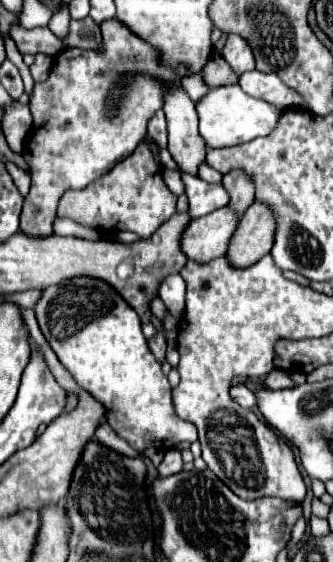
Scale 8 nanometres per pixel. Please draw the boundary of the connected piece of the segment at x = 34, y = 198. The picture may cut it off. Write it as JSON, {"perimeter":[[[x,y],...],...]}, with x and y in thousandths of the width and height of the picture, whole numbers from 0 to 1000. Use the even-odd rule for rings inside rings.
{"perimeter":[[[351,32],[315,36],[303,43],[309,82],[297,89],[195,85],[153,125],[153,135],[129,149],[105,149],[87,181],[99,203],[99,242],[75,249],[69,281],[93,299],[93,338],[75,349],[63,377],[63,409],[93,420],[147,420],[159,413],[159,391],[171,359],[207,335],[261,335],[297,313],[327,306],[351,288],[375,285],[405,270],[423,249],[441,246],[441,217],[489,196],[495,171],[520,157],[544,153],[544,142],[568,132],[556,114],[495,117],[483,110],[483,93],[459,78],[435,75],[399,60]]]}

